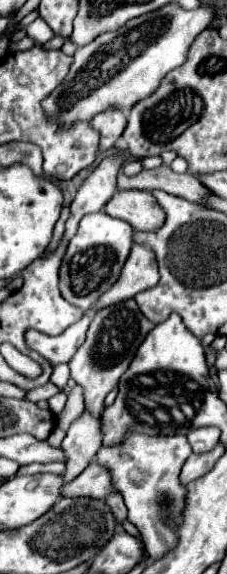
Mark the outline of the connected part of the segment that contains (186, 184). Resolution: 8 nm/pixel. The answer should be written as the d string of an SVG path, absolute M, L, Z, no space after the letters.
M169 165L141 171L135 177L127 177L121 173L117 179L117 187L119 189L141 189L141 191L161 189L161 191L167 191L177 197L185 197L201 205L205 205L205 195L211 193L191 173L175 173L171 171Z

